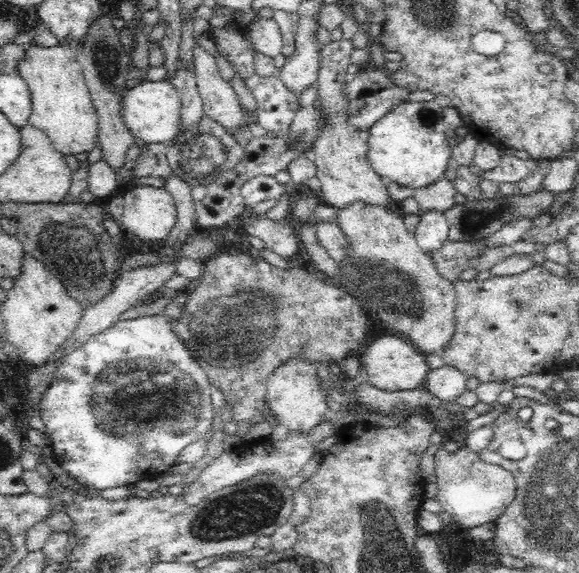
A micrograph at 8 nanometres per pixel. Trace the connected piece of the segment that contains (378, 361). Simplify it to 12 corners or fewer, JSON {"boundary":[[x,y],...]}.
{"boundary":[[392,332],[362,360],[369,384],[394,392],[423,388],[426,356]]}

